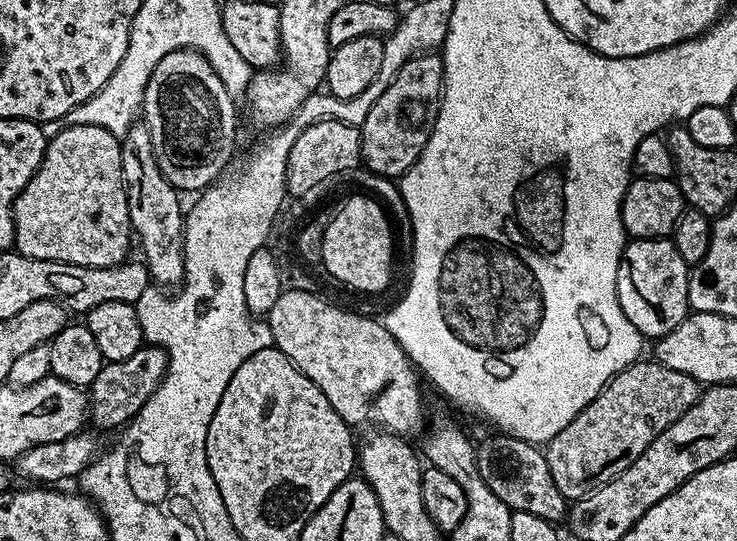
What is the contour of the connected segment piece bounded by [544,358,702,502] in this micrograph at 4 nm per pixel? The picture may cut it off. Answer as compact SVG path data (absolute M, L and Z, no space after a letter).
M641 358L619 374L605 386L595 398L588 403L587 408L581 410L566 426L566 430L558 430L558 434L548 441L544 457L550 466L550 474L554 478L554 486L562 490L564 499L575 502L587 496L589 492L600 488L604 483L610 482L623 473L627 467L639 457L694 402L700 397L702 386L690 374L682 374L682 370L670 370L670 366L657 364L655 359Z

